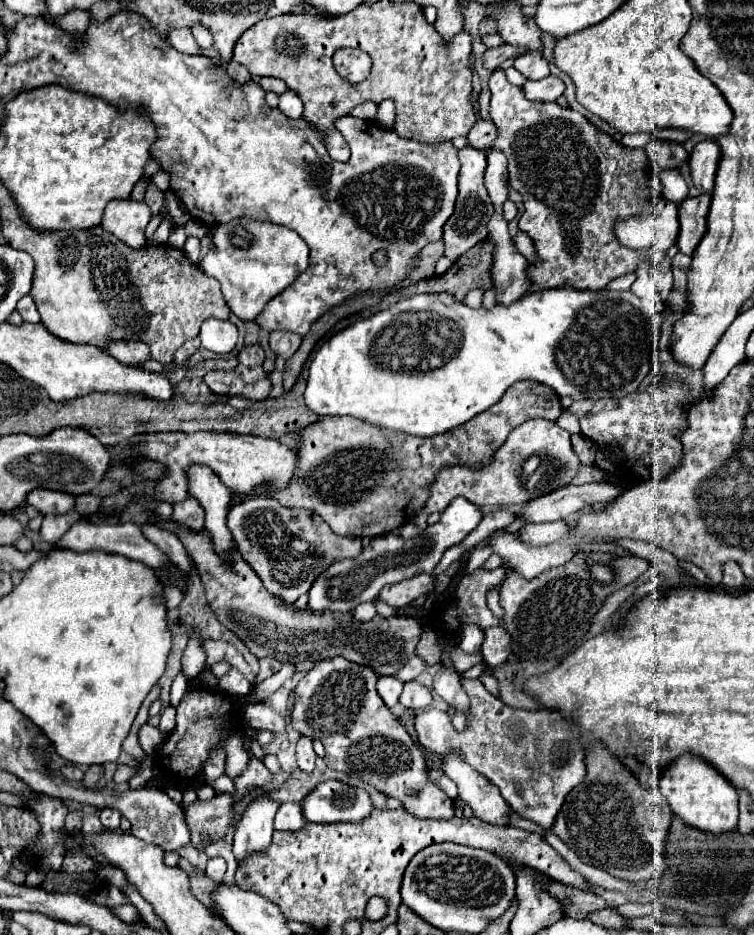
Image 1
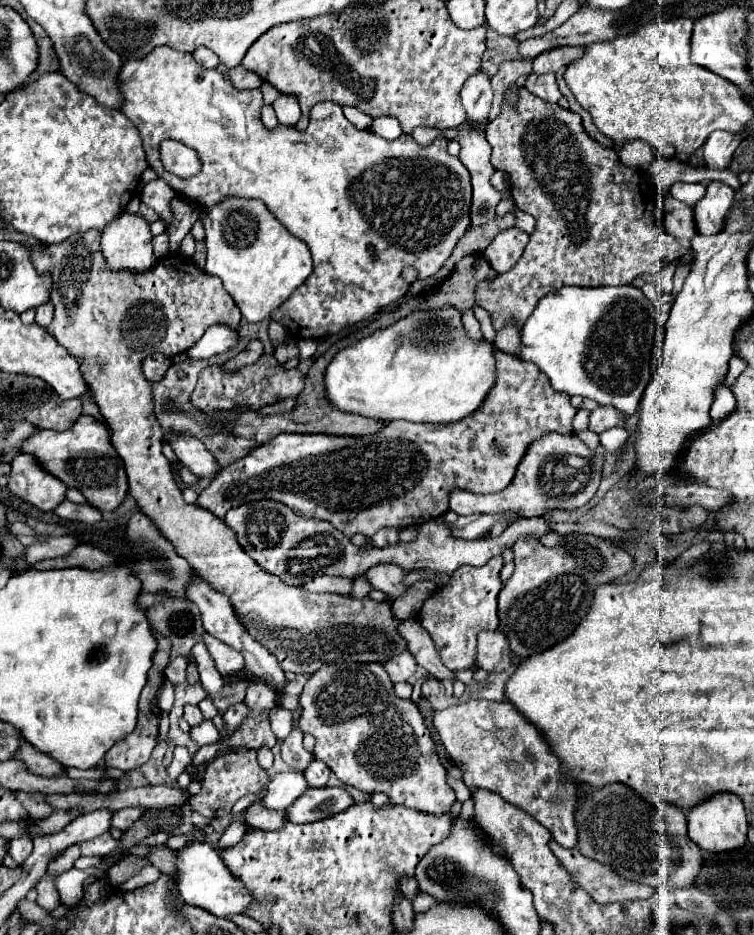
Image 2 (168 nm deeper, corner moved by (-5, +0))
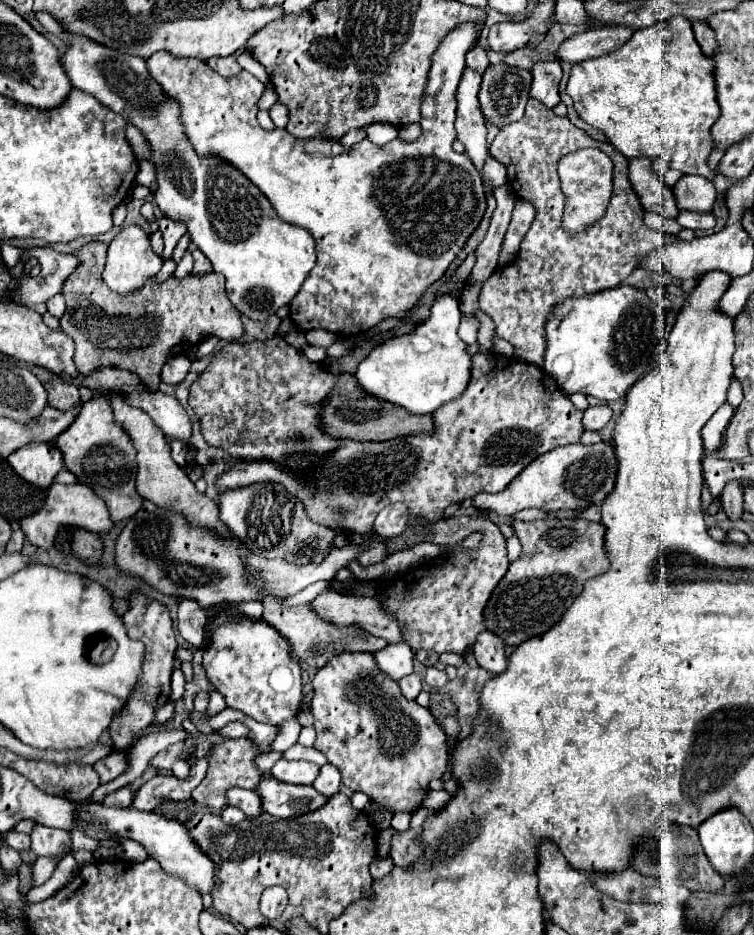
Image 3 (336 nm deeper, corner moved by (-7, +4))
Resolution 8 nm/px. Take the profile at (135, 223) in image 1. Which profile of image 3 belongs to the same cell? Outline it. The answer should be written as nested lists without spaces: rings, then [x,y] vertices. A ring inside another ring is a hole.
[[[126,226],[110,242],[108,258],[106,258],[106,268],[102,272],[102,278],[110,286],[110,290],[126,296],[130,292],[138,292],[138,288],[142,288],[146,284],[146,280],[150,276],[154,276],[160,268],[162,268],[162,260],[150,250],[148,234],[140,226]]]

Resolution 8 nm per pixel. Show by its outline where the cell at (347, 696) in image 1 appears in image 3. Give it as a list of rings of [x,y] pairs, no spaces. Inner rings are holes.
[[[344,652],[322,666],[314,676],[312,714],[318,734],[314,748],[324,752],[328,762],[340,770],[342,784],[352,792],[368,794],[372,802],[386,806],[390,812],[414,812],[426,798],[428,782],[432,778],[442,778],[446,772],[448,744],[444,730],[428,708],[402,696],[398,682],[378,670],[372,654]]]

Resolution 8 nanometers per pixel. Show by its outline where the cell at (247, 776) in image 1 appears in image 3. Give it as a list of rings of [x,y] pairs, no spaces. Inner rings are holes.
[[[236,738],[236,740],[222,740],[218,744],[214,744],[210,748],[210,766],[206,772],[206,778],[192,792],[194,802],[206,804],[212,810],[222,810],[226,806],[226,790],[228,788],[248,788],[254,790],[258,780],[260,780],[260,772],[254,766],[254,758],[256,758],[256,748],[248,738]]]

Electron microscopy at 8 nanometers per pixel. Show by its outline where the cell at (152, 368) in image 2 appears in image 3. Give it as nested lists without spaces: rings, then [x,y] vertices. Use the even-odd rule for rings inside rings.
[[[174,356],[174,358],[170,358],[166,364],[164,364],[164,368],[162,368],[162,382],[166,382],[166,384],[180,384],[180,382],[184,382],[184,378],[186,378],[186,374],[190,372],[190,360],[186,358],[186,356]]]

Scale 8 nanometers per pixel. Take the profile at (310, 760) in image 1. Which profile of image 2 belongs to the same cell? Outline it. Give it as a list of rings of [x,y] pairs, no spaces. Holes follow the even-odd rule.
[[[312,760],[304,770],[304,778],[312,788],[324,788],[328,782],[328,774],[330,774],[330,768],[320,760]]]

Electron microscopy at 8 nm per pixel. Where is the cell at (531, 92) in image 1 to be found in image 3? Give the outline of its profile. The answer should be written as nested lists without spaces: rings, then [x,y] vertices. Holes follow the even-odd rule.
[[[540,60],[532,68],[532,92],[530,96],[542,102],[546,108],[554,108],[560,102],[558,84],[562,78],[562,66],[558,60]]]

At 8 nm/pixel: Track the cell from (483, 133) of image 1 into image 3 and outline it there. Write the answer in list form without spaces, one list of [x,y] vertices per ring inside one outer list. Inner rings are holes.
[[[476,46],[476,48],[472,48],[472,50],[468,50],[468,54],[466,54],[466,64],[470,66],[470,68],[474,68],[476,72],[484,72],[486,70],[486,66],[490,64],[488,62],[488,56],[486,56],[486,50],[482,48],[482,46]]]

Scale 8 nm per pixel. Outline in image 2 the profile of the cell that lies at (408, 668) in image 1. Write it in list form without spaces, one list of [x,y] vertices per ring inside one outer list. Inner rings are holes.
[[[404,652],[404,654],[388,660],[384,664],[384,670],[388,672],[388,676],[390,676],[392,682],[406,682],[406,680],[410,680],[414,676],[416,666],[418,664],[416,664],[414,656],[410,652]]]

